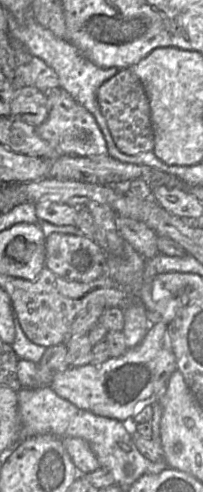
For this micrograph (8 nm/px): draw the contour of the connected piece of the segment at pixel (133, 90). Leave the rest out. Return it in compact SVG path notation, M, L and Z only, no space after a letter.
M119 69L104 82L97 91L97 101L111 136L121 152L127 155L153 152L154 132L149 99L141 81L131 69Z

